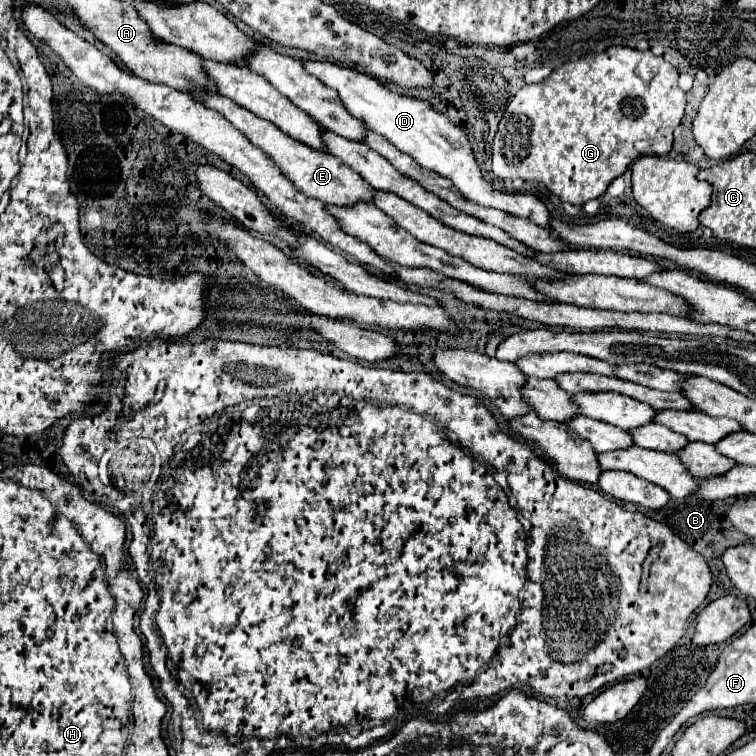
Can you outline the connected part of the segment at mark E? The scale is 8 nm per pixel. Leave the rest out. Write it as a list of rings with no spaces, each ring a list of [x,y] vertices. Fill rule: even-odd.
[[[203,90],[195,92],[197,98],[203,100],[209,108],[221,112],[237,130],[247,134],[247,138],[261,148],[267,156],[275,160],[275,164],[285,172],[285,176],[307,196],[323,200],[333,206],[353,206],[357,202],[373,202],[373,186],[365,182],[357,172],[353,172],[341,158],[335,158],[333,154],[317,154],[317,150],[309,150],[309,146],[301,146],[301,142],[293,142],[293,138],[285,138],[281,130],[275,130],[275,126],[269,126],[269,122],[257,118],[255,114],[249,114],[249,110],[241,110],[235,102],[229,102],[229,98],[219,94],[205,94]]]

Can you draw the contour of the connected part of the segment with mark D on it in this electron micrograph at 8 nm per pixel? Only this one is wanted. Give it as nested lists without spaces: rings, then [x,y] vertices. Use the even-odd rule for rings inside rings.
[[[305,62],[303,66],[305,70],[309,70],[309,74],[317,76],[323,84],[327,84],[329,88],[341,94],[341,100],[345,102],[345,108],[349,110],[349,114],[357,114],[357,118],[365,118],[365,122],[369,122],[369,130],[389,138],[401,152],[417,160],[417,164],[455,182],[457,190],[465,194],[465,198],[469,198],[471,202],[479,206],[497,208],[507,214],[527,218],[539,226],[549,228],[549,212],[537,196],[503,194],[483,180],[479,164],[475,162],[475,154],[467,140],[467,134],[459,126],[455,126],[445,114],[437,112],[429,102],[403,96],[395,90],[389,90],[373,76],[335,66],[331,62]]]

